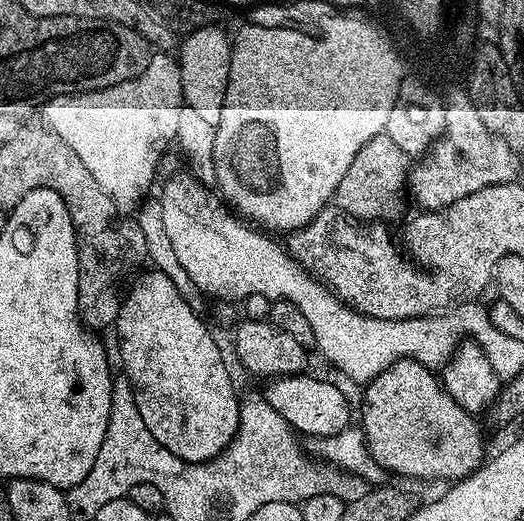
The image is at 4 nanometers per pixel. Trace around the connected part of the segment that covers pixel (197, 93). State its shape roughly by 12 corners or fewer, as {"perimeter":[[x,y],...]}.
{"perimeter":[[206,25],[178,57],[183,105],[215,126],[231,39]]}

